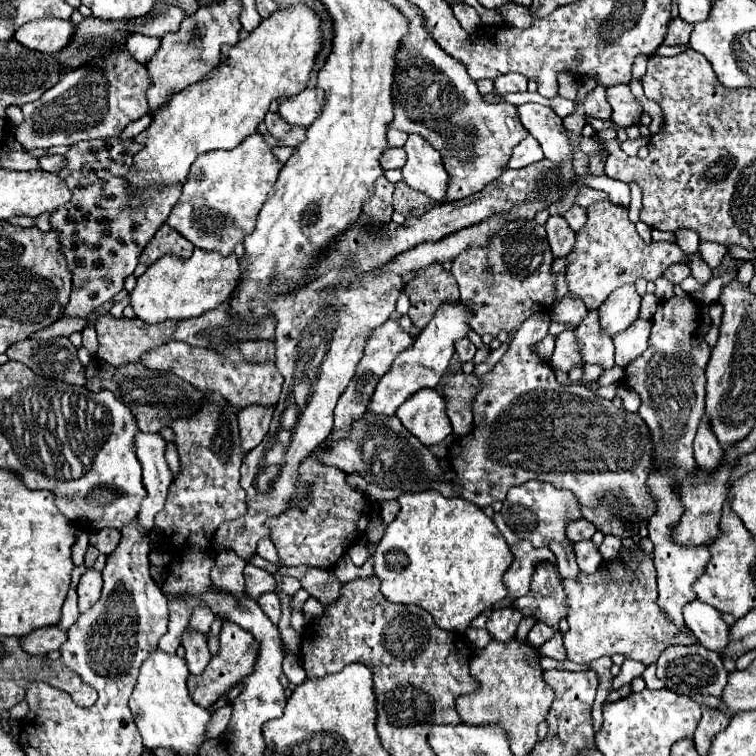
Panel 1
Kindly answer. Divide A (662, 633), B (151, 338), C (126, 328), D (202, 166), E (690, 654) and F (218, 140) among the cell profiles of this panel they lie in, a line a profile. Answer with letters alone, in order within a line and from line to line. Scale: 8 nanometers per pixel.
A
B C
D
E
F

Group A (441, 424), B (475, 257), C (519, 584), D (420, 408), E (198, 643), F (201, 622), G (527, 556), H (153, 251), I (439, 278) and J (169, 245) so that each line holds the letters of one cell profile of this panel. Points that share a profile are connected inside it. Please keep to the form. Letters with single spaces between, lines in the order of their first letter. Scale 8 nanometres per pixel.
A D
B
C G
E
F
H J
I

